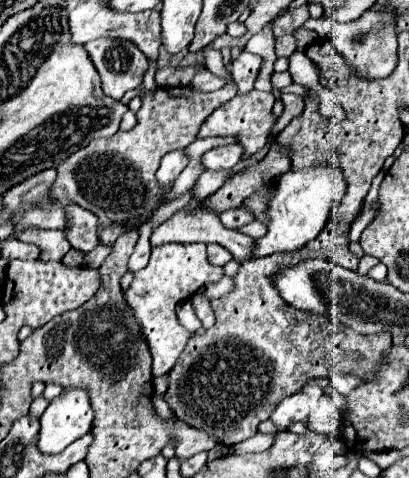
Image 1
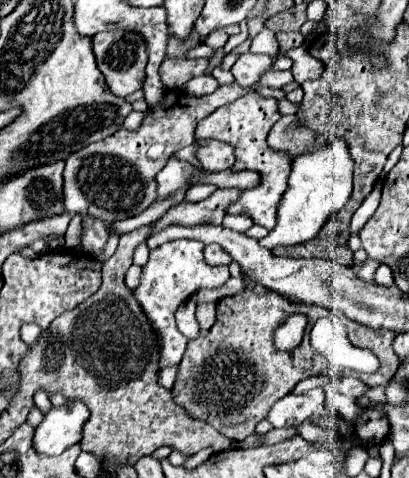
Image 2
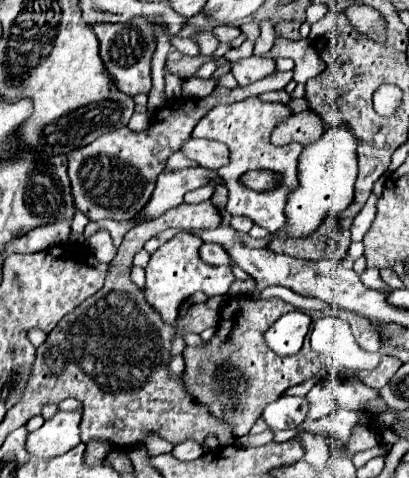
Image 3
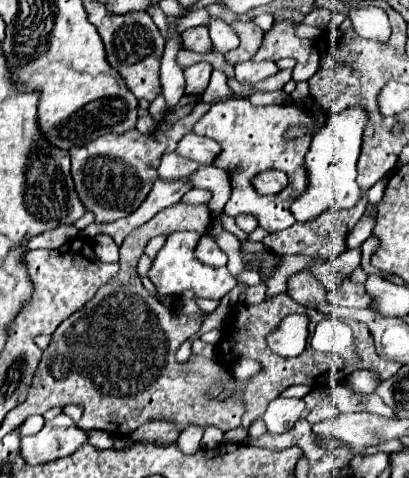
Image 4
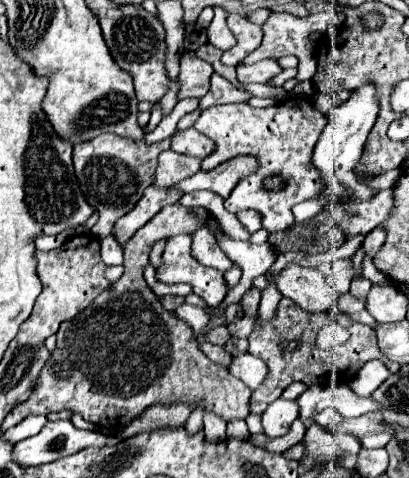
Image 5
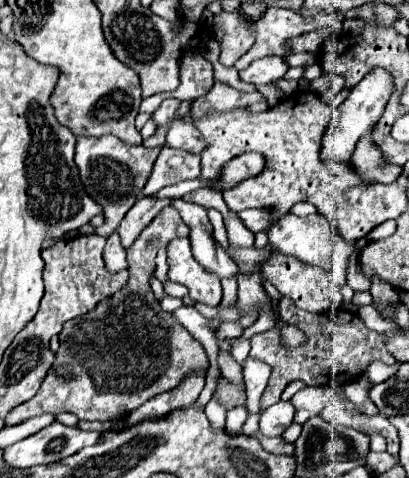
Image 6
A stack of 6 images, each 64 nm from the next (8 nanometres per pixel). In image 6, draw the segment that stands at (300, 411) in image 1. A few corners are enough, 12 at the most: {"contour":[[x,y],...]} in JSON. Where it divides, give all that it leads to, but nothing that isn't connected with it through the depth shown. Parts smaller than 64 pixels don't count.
{"contour":[[278,402],[260,414],[264,436],[282,436],[294,418],[292,402]]}

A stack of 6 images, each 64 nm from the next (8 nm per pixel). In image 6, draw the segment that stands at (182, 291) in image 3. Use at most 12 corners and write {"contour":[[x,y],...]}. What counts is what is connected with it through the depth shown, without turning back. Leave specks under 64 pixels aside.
{"contour":[[190,240],[168,244],[168,276],[208,306],[222,298],[220,278],[206,272]]}

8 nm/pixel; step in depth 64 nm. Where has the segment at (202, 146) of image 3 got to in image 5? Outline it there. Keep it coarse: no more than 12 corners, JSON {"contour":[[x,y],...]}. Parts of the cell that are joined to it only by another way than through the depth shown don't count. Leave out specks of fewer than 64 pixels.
{"contour":[[196,128],[176,130],[170,140],[174,152],[208,156],[214,148]]}

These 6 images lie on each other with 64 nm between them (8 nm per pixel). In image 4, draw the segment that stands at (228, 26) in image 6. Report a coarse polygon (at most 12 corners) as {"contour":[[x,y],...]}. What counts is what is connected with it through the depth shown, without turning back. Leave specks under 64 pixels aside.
{"contour":[[254,22],[230,24],[240,46],[224,54],[228,64],[246,62],[260,48],[264,30]]}

